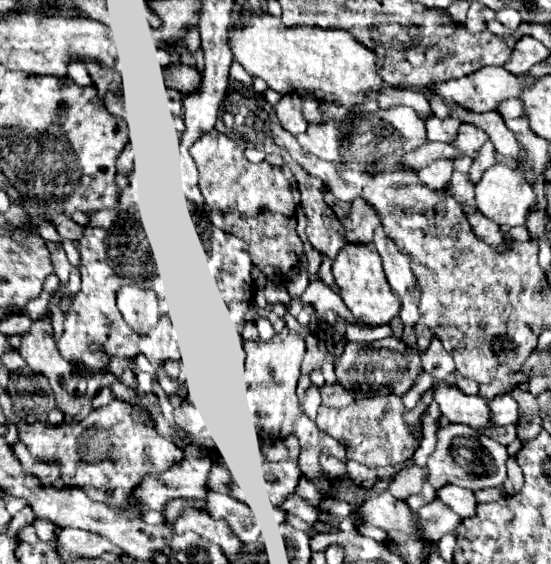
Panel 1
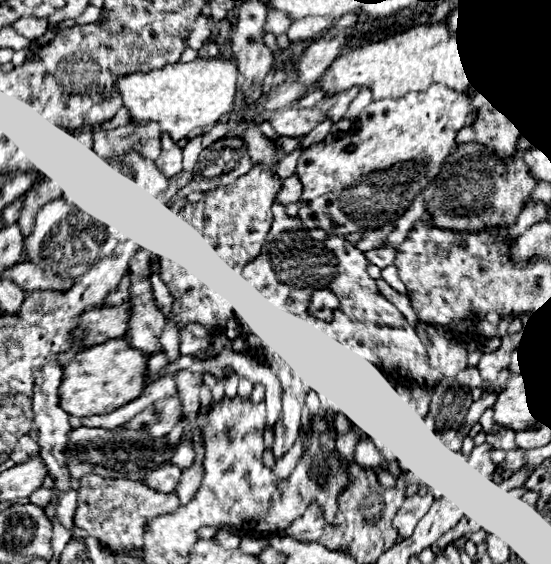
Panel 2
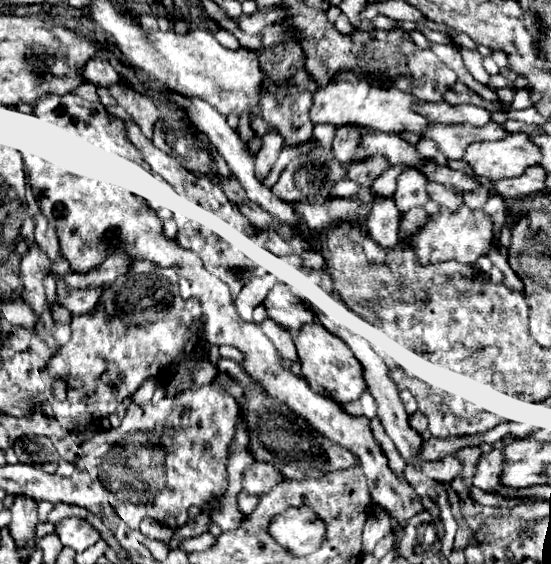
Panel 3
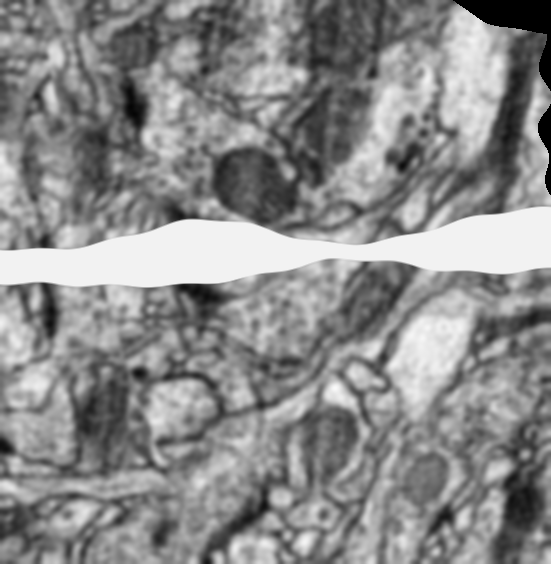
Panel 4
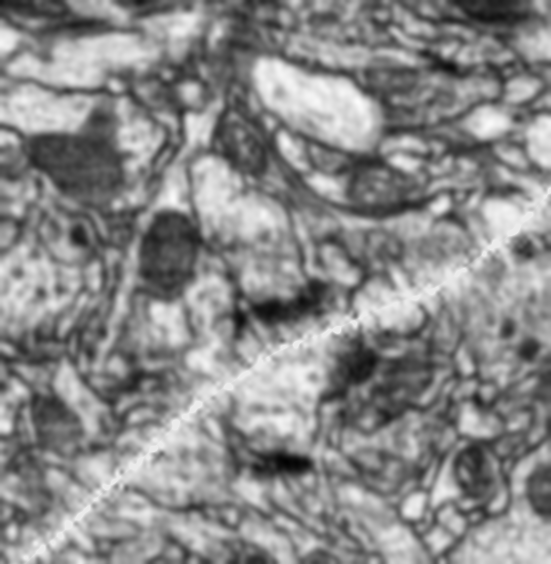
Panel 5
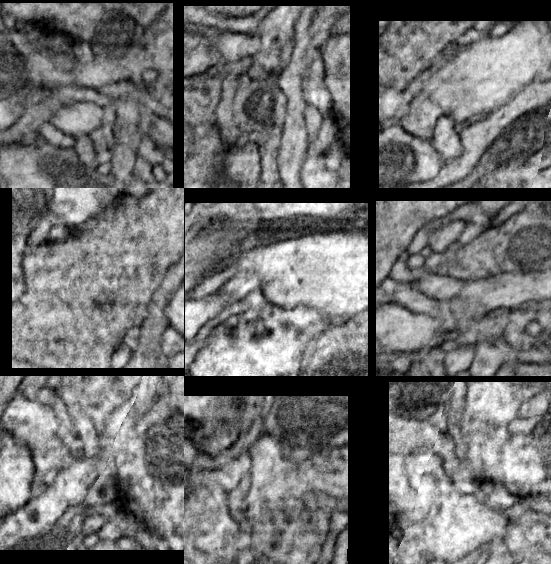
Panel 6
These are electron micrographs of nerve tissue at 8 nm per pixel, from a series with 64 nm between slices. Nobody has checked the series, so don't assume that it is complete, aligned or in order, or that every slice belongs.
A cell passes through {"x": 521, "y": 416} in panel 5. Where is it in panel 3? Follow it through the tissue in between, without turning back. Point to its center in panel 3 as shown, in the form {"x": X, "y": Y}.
{"x": 447, "y": 469}

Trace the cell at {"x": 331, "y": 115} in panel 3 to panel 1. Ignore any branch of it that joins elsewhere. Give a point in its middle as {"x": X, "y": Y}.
{"x": 482, "y": 92}

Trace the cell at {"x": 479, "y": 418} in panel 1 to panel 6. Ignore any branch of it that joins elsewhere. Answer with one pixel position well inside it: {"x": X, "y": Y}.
{"x": 278, "y": 28}

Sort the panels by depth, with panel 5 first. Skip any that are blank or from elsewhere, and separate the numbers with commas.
5, 1, 2, 4, 6, 3

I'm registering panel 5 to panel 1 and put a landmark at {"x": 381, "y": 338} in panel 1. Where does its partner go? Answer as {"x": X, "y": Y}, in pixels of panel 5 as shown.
{"x": 408, "y": 352}

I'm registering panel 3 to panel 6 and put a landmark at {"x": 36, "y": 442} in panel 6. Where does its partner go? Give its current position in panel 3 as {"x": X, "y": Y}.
{"x": 291, "y": 317}

